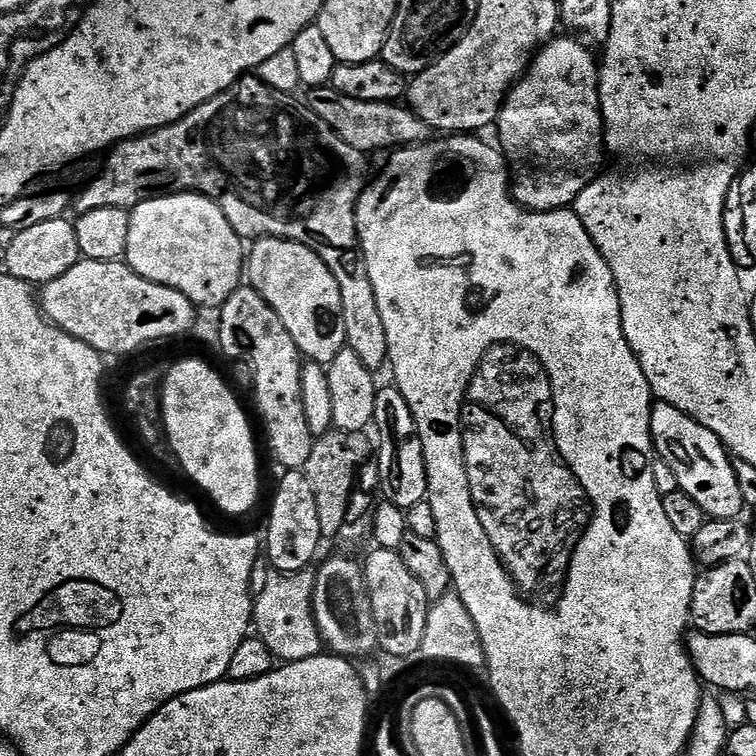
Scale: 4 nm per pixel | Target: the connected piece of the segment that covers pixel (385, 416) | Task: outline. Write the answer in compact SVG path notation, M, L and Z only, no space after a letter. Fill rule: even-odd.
M394 386L381 387L376 393L374 402L376 418L374 429L380 435L378 440L378 463L381 484L379 491L389 504L407 510L426 499L428 494L428 475L422 442L418 434L418 426L414 422L414 414L410 414L410 406L406 406L406 398Z

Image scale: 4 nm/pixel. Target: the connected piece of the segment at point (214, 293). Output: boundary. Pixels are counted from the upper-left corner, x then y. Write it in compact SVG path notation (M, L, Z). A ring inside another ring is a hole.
M174 192L156 196L131 209L130 232L126 234L123 259L139 276L166 288L173 288L196 305L197 309L219 310L226 298L230 298L230 294L241 287L246 272L246 244L210 198L200 196L197 192Z

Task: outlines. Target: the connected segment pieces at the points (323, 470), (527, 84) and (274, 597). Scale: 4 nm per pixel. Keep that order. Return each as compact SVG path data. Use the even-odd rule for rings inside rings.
M330 431L319 437L310 450L310 458L302 469L304 477L314 490L314 502L318 506L318 530L321 537L335 538L342 524L346 522L347 508L350 506L353 492L358 488L360 470L370 460L374 444L368 441L369 433Z
M562 36L549 40L536 54L530 67L509 93L498 121L498 144L511 172L512 198L531 212L553 212L555 208L575 205L578 194L592 184L601 171L600 163L606 160L604 115L600 109L601 65L597 53L595 56L583 39Z
M307 568L294 573L269 571L266 585L253 601L253 627L260 640L266 643L281 663L304 661L319 656L324 648L316 616L313 614L313 586L316 576Z

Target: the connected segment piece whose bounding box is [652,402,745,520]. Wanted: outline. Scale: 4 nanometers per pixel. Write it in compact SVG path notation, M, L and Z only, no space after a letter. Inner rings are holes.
M656 402L652 406L652 447L655 455L659 459L665 460L674 470L680 491L690 494L694 498L694 502L698 502L698 506L702 506L705 517L714 520L735 520L741 515L740 508L745 507L745 502L742 498L742 490L738 490L738 478L734 474L732 465L733 457L718 438L718 434L714 434L709 428L702 426L702 422L690 418L690 414L678 410L678 406Z

